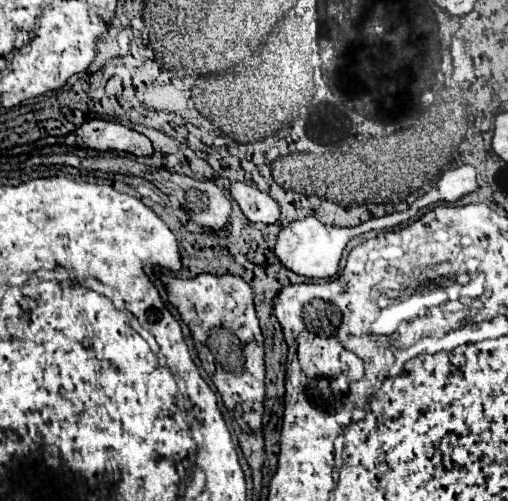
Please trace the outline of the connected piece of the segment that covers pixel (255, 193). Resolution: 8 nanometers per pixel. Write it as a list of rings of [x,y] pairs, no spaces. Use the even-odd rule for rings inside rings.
[[[232,182],[230,194],[242,208],[244,216],[254,224],[274,224],[280,218],[280,206],[268,192],[262,192],[244,182]]]

